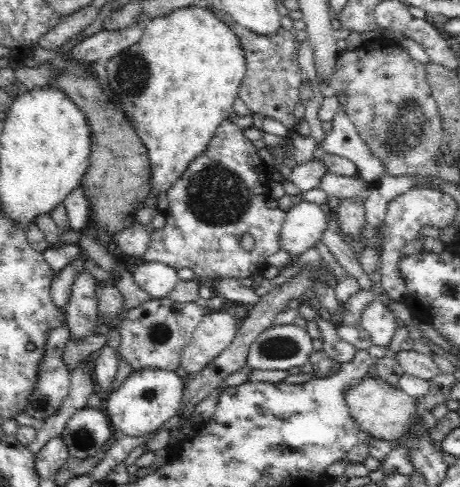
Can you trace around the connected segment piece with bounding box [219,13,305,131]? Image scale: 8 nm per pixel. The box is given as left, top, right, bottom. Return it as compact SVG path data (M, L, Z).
M220 13L219 17L234 29L245 52L246 76L237 97L243 100L253 116L270 117L294 131L294 108L299 102L298 88L305 77L298 64L298 48L301 42L296 39L295 32L282 27L274 34L259 35L240 26L226 13Z

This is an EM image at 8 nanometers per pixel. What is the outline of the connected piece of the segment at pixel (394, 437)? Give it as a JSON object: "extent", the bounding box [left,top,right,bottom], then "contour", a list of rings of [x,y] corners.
{"extent":[345,377,418,445],"contour":[[[364,377],[361,383],[346,391],[345,399],[360,429],[369,436],[393,445],[408,439],[411,428],[418,420],[416,399],[408,396],[399,386],[392,386],[377,377]]]}

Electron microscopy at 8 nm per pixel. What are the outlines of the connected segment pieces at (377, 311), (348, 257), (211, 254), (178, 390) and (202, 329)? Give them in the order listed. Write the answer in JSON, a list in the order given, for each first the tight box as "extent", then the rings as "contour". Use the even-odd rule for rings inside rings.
[{"extent":[359,299,395,347],"contour":[[[375,299],[362,310],[359,326],[372,338],[374,345],[387,347],[395,335],[395,314]]]},{"extent":[321,228,375,291],"contour":[[[328,228],[324,231],[321,242],[328,247],[332,256],[339,262],[340,267],[347,274],[356,278],[362,291],[372,291],[374,289],[375,283],[370,279],[370,274],[362,269],[356,253],[352,251],[350,245],[340,235]]]},{"extent":[143,120,286,280],"contour":[[[223,120],[210,138],[206,150],[198,154],[186,171],[174,180],[168,190],[168,209],[164,213],[167,225],[163,229],[156,229],[151,236],[143,262],[162,262],[172,266],[176,271],[190,268],[196,273],[197,279],[220,280],[224,278],[243,279],[256,278],[268,264],[267,260],[281,248],[281,230],[286,213],[266,207],[271,197],[270,171],[268,166],[258,156],[258,150],[252,141],[242,135],[242,129],[233,120]],[[244,232],[250,232],[255,240],[255,247],[251,252],[240,248],[240,239]]]},{"extent":[106,368,186,436],"contour":[[[140,368],[132,371],[118,388],[109,394],[106,412],[112,430],[128,436],[142,436],[163,426],[179,413],[186,381],[176,371]]]},{"extent":[180,310,240,376],"contour":[[[208,310],[181,354],[180,365],[191,376],[212,363],[233,344],[240,320],[224,312]]]}]

